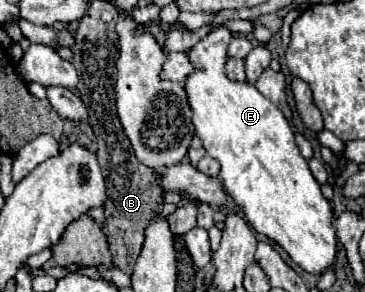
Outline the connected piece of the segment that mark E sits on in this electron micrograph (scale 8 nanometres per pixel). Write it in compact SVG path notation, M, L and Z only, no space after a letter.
M221 27L201 39L195 47L187 51L189 61L193 65L193 73L185 79L183 87L187 93L187 101L191 107L191 123L195 135L201 139L209 157L219 161L221 171L219 177L225 185L225 191L233 197L233 201L243 209L249 225L277 241L289 257L307 273L325 273L335 263L337 253L337 235L333 227L333 211L329 201L321 193L321 185L315 181L313 173L307 167L307 161L299 153L293 137L293 129L289 127L283 113L263 97L255 85L247 81L227 79L225 63L227 63L227 45L231 41L231 31Z

